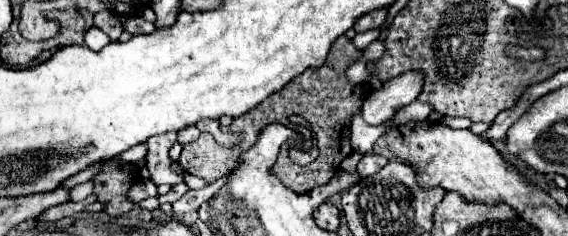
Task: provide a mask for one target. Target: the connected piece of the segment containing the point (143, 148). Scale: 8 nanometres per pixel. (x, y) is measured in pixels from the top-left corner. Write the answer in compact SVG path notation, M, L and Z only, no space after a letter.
M142 143L142 145L136 145L130 151L122 153L120 159L124 159L124 161L142 161L142 159L146 159L146 153L148 153L148 145Z

